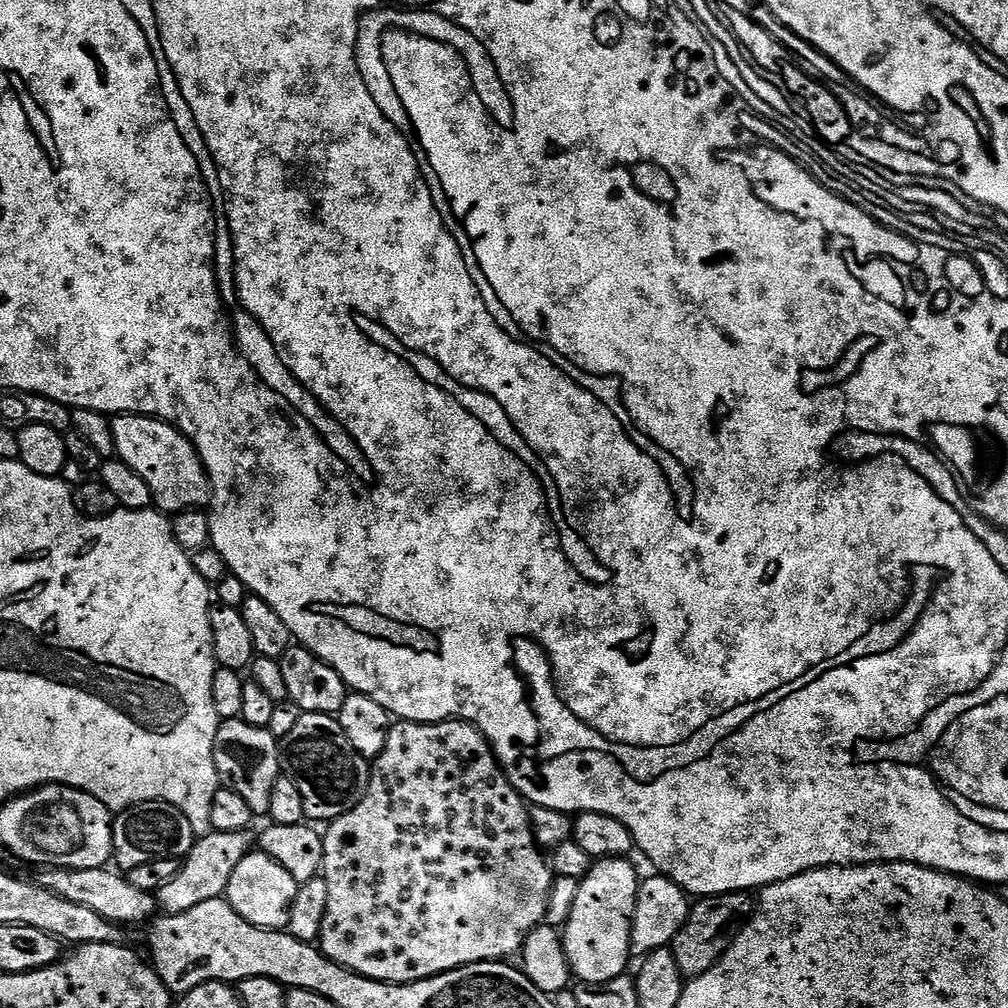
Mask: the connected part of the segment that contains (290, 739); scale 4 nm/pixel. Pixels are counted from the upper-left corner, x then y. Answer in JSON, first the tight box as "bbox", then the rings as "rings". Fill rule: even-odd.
{"bbox":[279,714,370,822],"rings":[[[301,714],[294,730],[283,736],[279,745],[281,773],[302,793],[304,814],[309,821],[331,822],[358,806],[368,789],[370,764],[350,746],[350,738],[346,738],[336,716]]]}

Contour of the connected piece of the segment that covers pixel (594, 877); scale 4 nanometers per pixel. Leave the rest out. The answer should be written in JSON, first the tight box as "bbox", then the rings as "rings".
{"bbox":[562,858,640,984],"rings":[[[609,858],[595,861],[585,876],[578,880],[572,892],[572,909],[562,924],[562,939],[568,964],[573,977],[586,984],[601,984],[625,975],[628,969],[628,956],[632,951],[632,915],[636,905],[636,892],[640,889],[631,859]]]}

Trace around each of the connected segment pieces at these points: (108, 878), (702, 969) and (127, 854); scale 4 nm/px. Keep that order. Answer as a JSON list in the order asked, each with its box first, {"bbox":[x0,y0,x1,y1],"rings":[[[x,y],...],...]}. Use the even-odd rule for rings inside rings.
[{"bbox":[34,866,158,926],"rings":[[[108,866],[90,870],[46,868],[35,873],[37,876],[34,876],[34,882],[48,890],[50,894],[56,894],[58,898],[66,898],[77,906],[87,906],[90,910],[94,910],[94,914],[102,914],[102,918],[112,921],[113,924],[129,926],[128,924],[140,924],[143,920],[151,921],[158,912],[153,893],[130,886],[127,875],[119,871],[111,872],[110,869]]]},{"bbox":[670,892,753,978],"rings":[[[727,892],[721,896],[697,899],[689,907],[686,922],[682,930],[678,930],[670,945],[674,958],[678,962],[678,970],[683,976],[685,978],[701,976],[706,974],[706,970],[714,967],[724,957],[729,946],[736,941],[736,935],[752,919],[753,911],[753,897],[746,892]]]},{"bbox":[112,800,197,870],"rings":[[[161,800],[132,804],[129,808],[117,811],[112,821],[112,851],[115,863],[127,870],[134,866],[143,866],[158,858],[180,860],[188,855],[197,836],[192,833],[190,822],[182,810],[170,806]]]}]

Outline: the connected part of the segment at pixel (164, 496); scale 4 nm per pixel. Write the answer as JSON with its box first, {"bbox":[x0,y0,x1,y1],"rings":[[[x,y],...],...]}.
{"bbox":[110,414,212,514],"rings":[[[135,414],[113,415],[110,423],[115,455],[126,466],[130,466],[130,470],[134,470],[134,474],[138,474],[138,478],[142,478],[142,482],[146,482],[146,486],[150,486],[155,511],[165,514],[190,512],[203,509],[211,501],[212,486],[208,482],[208,472],[204,468],[204,463],[201,462],[195,446],[173,424],[158,420],[155,416],[137,416]]]}

